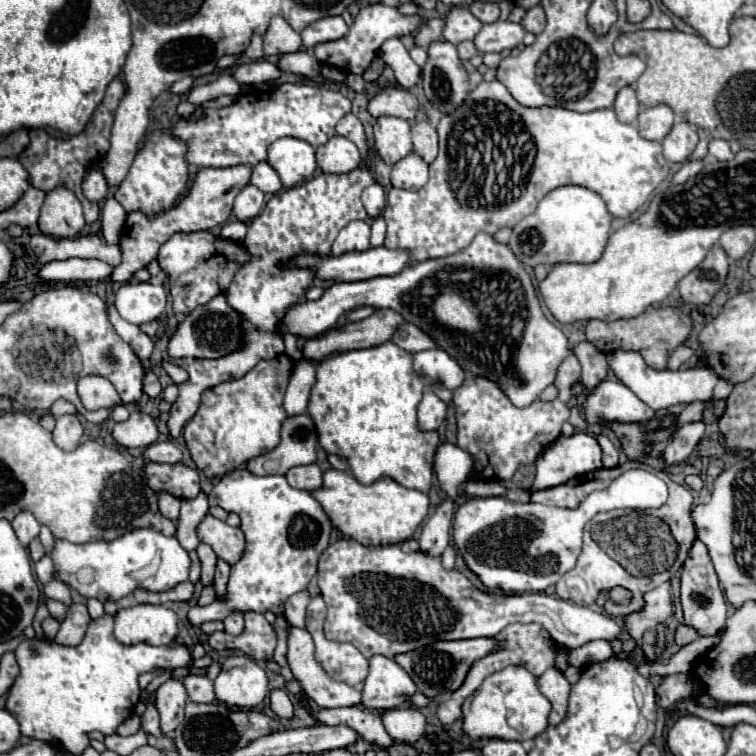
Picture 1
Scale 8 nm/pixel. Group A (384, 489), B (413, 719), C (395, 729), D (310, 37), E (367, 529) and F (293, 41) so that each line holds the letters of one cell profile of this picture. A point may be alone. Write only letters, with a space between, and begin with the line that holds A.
A E
B C
D
F

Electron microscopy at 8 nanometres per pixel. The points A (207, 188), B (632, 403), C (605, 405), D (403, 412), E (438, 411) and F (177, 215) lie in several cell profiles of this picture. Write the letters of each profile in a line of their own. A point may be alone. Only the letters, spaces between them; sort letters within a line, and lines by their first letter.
A F
B C
D
E

